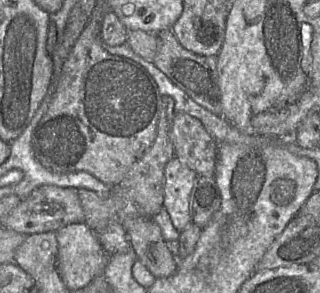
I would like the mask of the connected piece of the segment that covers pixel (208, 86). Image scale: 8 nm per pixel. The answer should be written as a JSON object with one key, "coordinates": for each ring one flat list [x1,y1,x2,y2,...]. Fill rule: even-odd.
{"coordinates":[[172,29,163,30,156,36,158,47,153,64,197,104,216,115,222,116,217,57,203,56,187,50,179,43]]}

